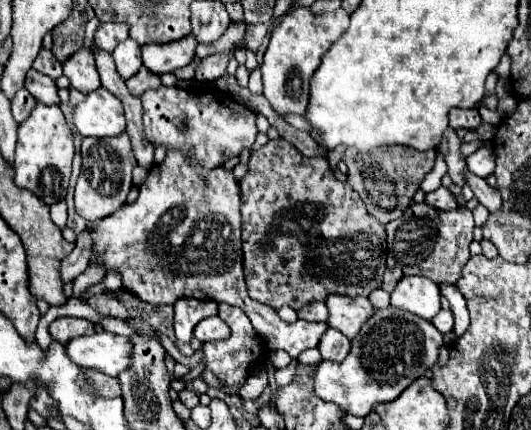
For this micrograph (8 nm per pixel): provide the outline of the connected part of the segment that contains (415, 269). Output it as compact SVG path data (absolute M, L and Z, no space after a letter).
M412 202L404 216L386 224L388 260L382 288L392 292L404 276L424 276L436 284L456 284L462 278L462 268L470 260L468 246L472 242L474 220L468 208L436 210L426 202Z

